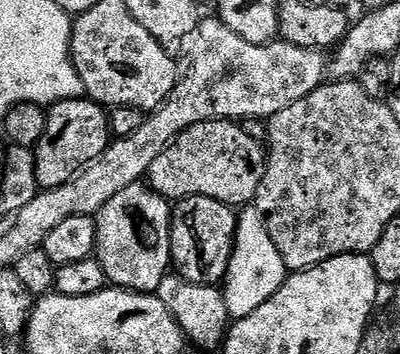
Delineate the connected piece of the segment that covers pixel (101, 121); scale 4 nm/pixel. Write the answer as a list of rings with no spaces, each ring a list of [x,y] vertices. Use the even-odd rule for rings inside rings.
[[[89,98],[62,100],[58,104],[49,105],[43,133],[32,148],[39,189],[64,186],[68,178],[96,159],[110,145],[111,139],[110,118],[103,105]]]

